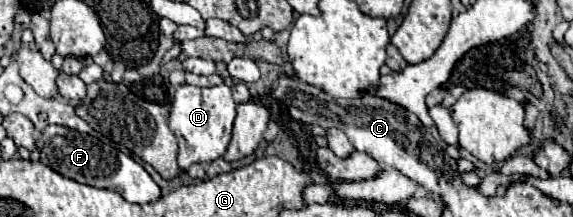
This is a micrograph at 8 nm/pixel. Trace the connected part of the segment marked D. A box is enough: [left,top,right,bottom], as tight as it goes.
[169,85,237,171]

